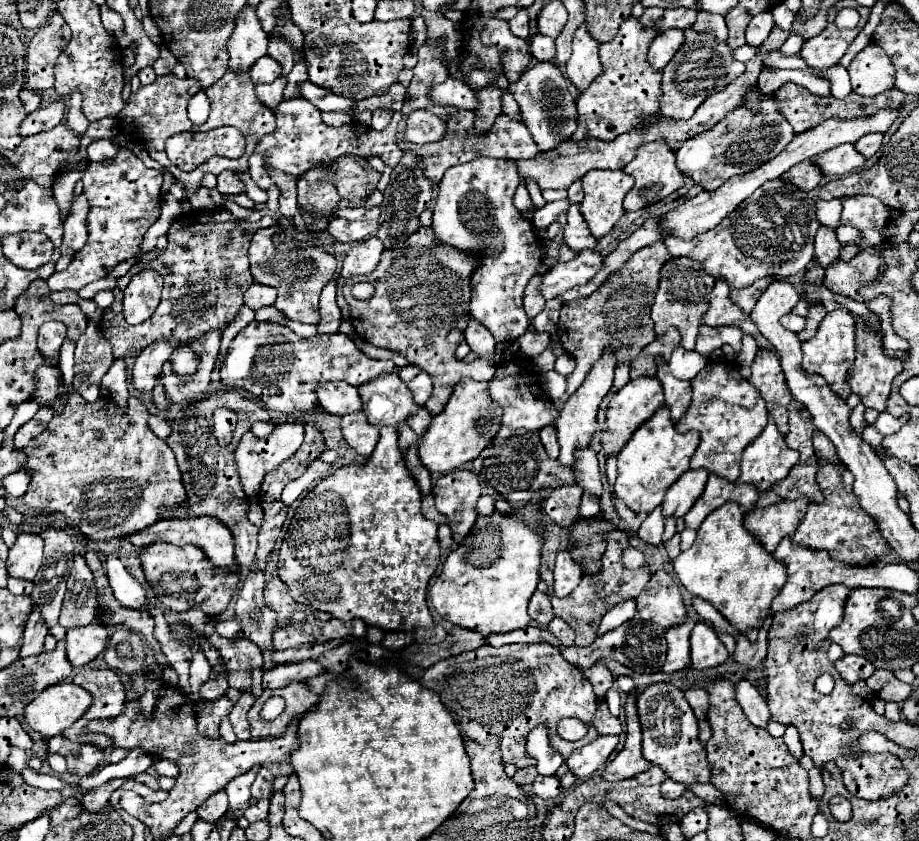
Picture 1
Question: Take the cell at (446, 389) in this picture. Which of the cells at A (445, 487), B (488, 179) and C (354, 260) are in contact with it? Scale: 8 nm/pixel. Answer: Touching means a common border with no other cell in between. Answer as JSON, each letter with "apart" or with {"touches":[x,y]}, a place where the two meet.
{"A":"apart","B":{"touches":[462,252]},"C":{"touches":[372,271]}}

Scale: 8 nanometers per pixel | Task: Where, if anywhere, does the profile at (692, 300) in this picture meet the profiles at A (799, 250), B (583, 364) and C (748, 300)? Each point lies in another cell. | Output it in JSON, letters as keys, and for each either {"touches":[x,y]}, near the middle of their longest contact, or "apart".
{"A":{"touches":[696,260]},"B":{"touches":[652,297]},"C":"apart"}

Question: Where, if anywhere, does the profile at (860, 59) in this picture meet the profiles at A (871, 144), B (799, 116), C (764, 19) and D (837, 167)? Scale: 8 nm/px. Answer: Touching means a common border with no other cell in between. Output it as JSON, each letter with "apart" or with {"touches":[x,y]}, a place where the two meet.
{"A":"apart","B":{"touches":[871,96]},"C":"apart","D":"apart"}

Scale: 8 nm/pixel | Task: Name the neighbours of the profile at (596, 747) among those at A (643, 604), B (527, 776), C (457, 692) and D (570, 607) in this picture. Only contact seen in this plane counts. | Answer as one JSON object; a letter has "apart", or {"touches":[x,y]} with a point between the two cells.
{"A":"apart","B":"apart","C":{"touches":[581,747]},"D":"apart"}

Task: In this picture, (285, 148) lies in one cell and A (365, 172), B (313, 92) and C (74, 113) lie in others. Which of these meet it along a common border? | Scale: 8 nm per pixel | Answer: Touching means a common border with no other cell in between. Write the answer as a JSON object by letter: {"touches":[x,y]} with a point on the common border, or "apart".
{"A":{"touches":[350,154]},"B":{"touches":[312,104]},"C":"apart"}

